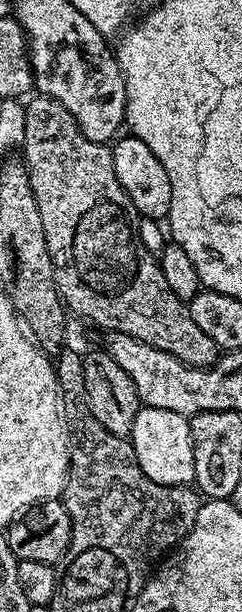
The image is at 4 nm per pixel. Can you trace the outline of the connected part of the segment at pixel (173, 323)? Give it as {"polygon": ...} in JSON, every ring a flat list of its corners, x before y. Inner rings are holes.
{"polygon":[[42,96,32,97,31,100,31,103,28,101,24,105,25,132,21,145,21,151,23,151,21,161,27,167,29,184,33,190,33,196,37,200,37,208,41,214,41,228,45,228,45,244,51,257,53,276,59,289,59,297,63,299,63,305,74,317,76,314,77,317,84,318,85,321,92,322,95,326,100,326,100,331,116,330,117,332,125,332,125,336,133,336,133,340,141,340,153,348,161,348,161,352,169,352,173,356,177,356,177,360,181,360,190,366,214,366,221,354,219,347,213,340,209,340,209,336,205,336,205,332,201,332,201,328,197,328,197,323,193,321,188,303,182,302,177,296,173,296,173,291,169,289,169,284,161,272,156,255,150,254,145,248,145,244,141,244,137,215,129,196,125,196,125,188,121,188,121,184,117,180,113,160,111,159,111,150,104,143,94,142,86,138,77,124,77,120,73,120,70,112,57,100]]}

